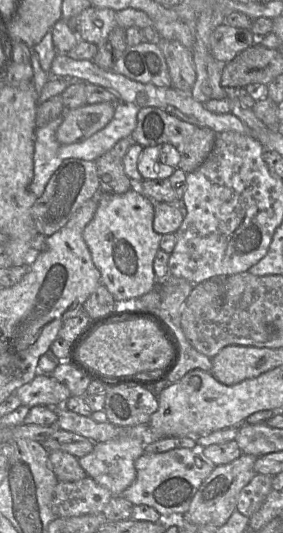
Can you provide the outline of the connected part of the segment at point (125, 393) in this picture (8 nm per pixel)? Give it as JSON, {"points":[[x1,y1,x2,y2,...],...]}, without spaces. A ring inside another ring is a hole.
{"points":[[119,385,106,389,103,412,108,422,118,426,149,424,150,418,158,409,158,399,149,390,135,385]]}

